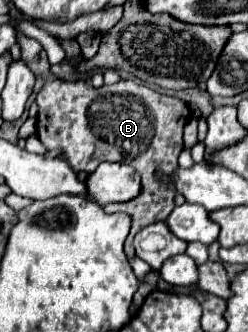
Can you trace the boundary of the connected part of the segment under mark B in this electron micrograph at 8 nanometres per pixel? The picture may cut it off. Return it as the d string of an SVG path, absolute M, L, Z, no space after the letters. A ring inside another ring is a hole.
M18 33L18 43L22 47L22 59L26 61L26 65L34 71L34 75L44 79L44 87L40 89L40 93L36 95L36 103L38 103L38 123L36 123L36 135L42 141L42 145L48 151L60 151L58 157L66 159L70 163L70 167L78 173L78 171L93 172L102 162L124 161L126 165L134 167L142 179L142 187L138 197L126 201L126 203L112 203L106 205L104 211L106 213L116 213L116 211L124 211L132 215L132 229L130 235L124 243L124 252L130 258L136 257L136 251L133 247L133 240L138 231L144 225L150 225L152 221L160 221L166 219L172 209L174 209L174 189L162 189L162 185L158 185L158 179L154 179L154 169L158 165L162 165L162 169L174 169L178 165L178 155L184 149L182 145L182 131L184 125L188 123L188 119L192 117L192 109L188 107L186 101L178 99L178 97L170 97L170 95L162 95L156 93L152 89L148 89L146 85L138 85L130 79L120 79L114 85L102 85L102 87L92 87L88 81L64 81L58 79L52 71L50 71L50 63L46 59L46 53L42 49L42 45L36 39L28 39L24 35Z

